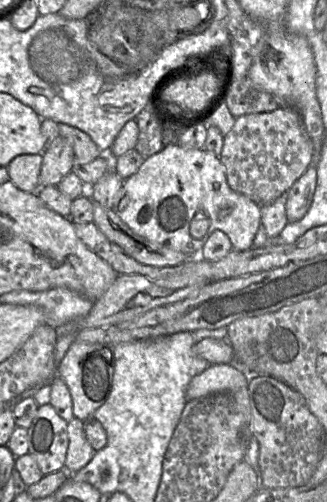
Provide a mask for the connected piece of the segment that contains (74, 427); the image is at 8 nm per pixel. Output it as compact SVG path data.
M74 417L67 425L69 446L65 469L72 475L82 469L93 457L95 450L86 439L84 421Z

